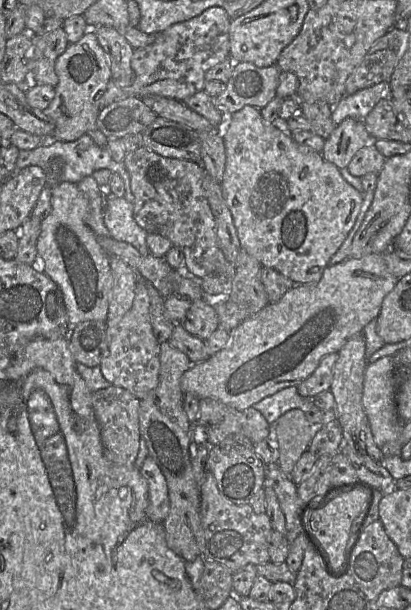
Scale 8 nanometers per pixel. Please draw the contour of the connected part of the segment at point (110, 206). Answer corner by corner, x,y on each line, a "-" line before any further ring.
107,194
104,197
103,220
110,237
131,244
142,255
149,254
146,244
148,232
133,218
133,203
125,197

